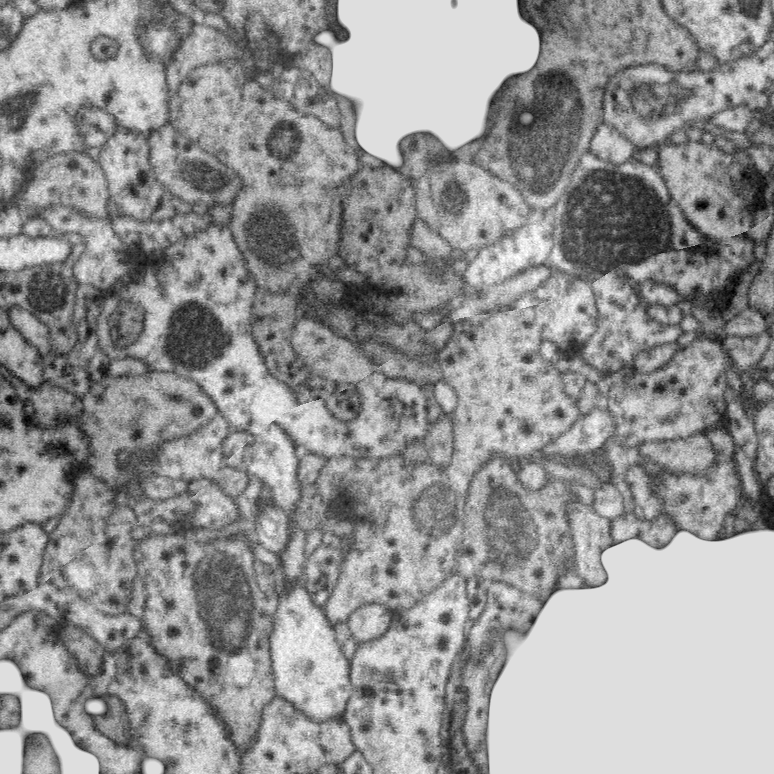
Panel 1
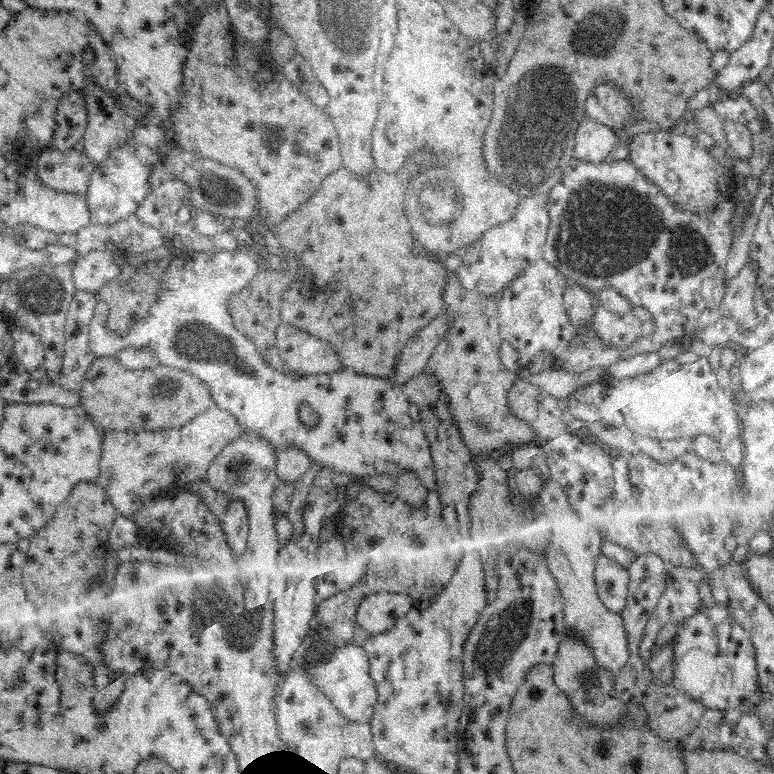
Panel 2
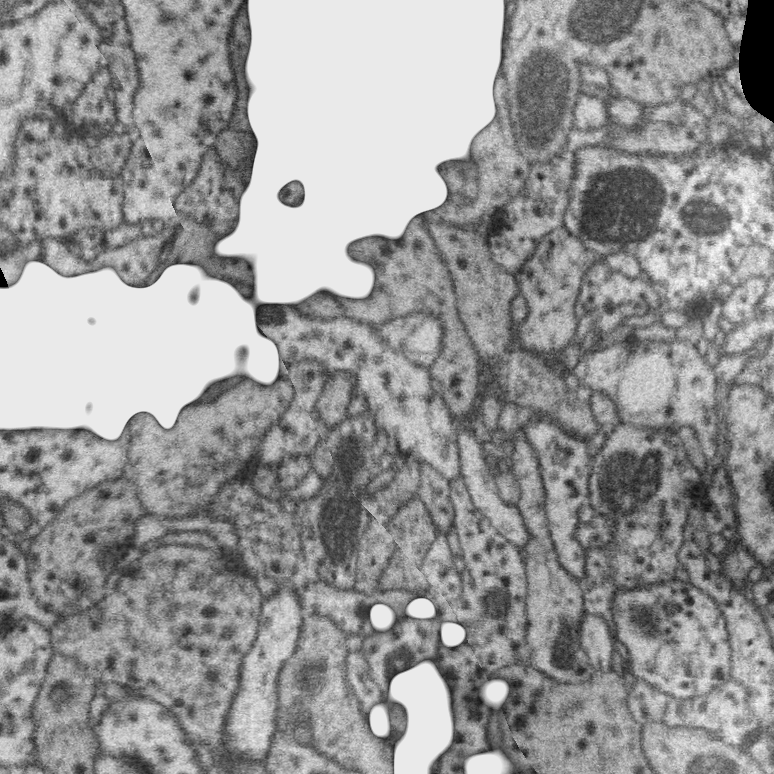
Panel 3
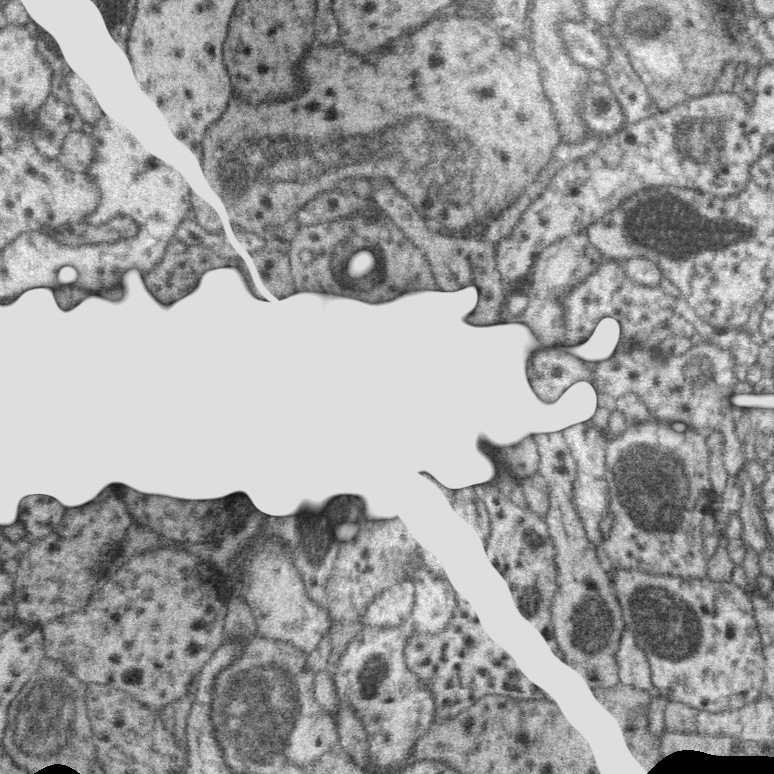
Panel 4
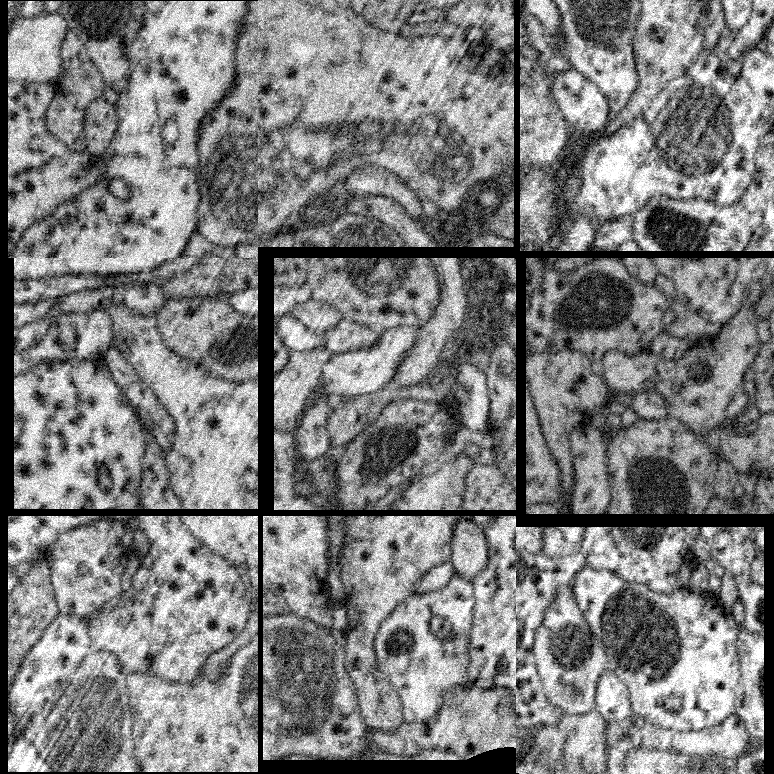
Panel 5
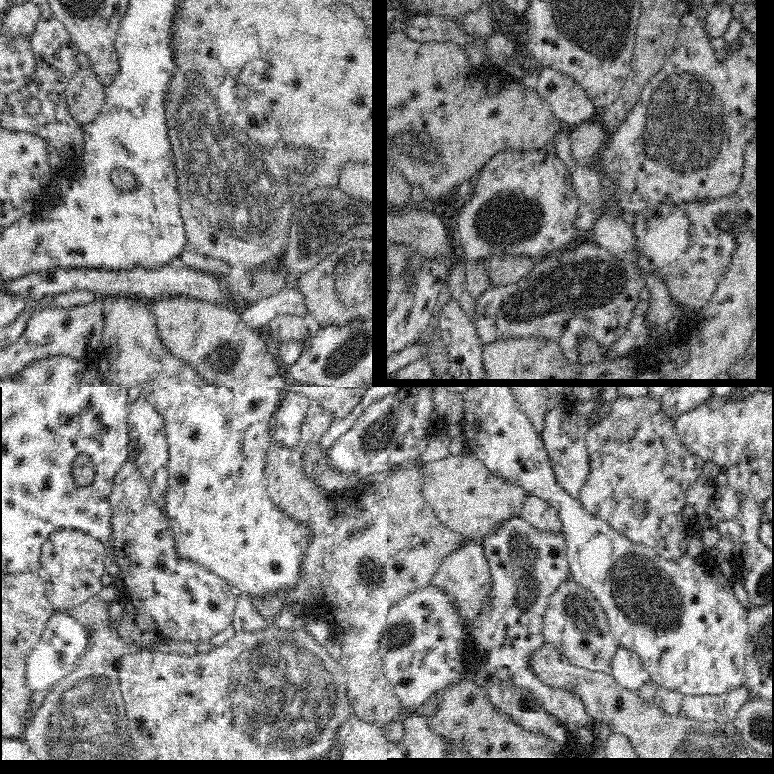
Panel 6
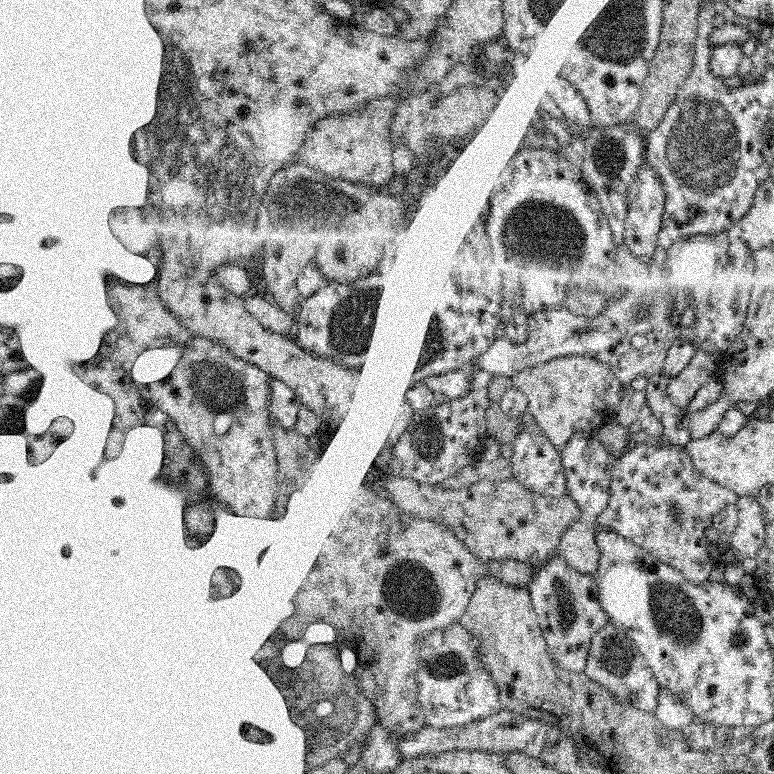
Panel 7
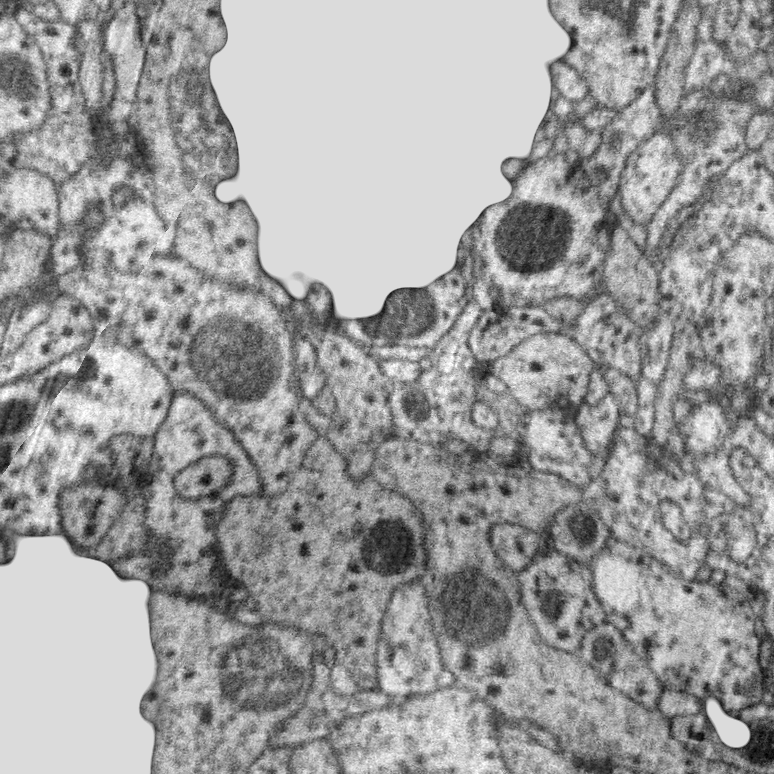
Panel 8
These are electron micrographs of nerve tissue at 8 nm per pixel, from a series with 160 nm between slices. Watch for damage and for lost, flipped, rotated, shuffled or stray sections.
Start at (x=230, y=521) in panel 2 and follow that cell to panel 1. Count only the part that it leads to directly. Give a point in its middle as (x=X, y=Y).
(x=271, y=523)

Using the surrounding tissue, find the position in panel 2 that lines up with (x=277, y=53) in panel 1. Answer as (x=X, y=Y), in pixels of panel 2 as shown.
(x=266, y=56)

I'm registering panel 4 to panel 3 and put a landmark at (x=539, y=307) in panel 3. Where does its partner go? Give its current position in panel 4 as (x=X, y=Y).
(x=545, y=317)

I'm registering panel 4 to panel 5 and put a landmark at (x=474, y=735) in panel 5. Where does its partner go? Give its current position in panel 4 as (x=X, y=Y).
(x=457, y=748)

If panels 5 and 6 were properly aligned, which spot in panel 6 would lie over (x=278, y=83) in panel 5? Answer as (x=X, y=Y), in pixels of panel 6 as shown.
(x=270, y=86)

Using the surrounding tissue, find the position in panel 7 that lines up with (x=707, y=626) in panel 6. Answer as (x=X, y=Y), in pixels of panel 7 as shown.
(x=736, y=656)

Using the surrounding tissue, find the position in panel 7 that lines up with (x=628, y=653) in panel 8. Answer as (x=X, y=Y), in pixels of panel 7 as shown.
(x=642, y=667)

